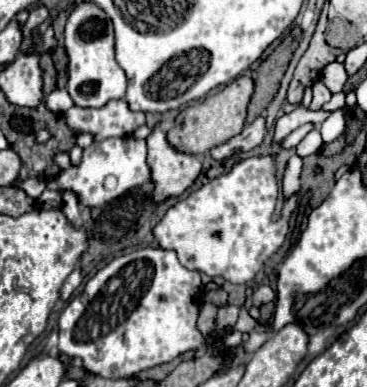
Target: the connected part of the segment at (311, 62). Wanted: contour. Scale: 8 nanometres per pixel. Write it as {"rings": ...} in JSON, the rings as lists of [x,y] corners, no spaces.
{"rings":[[[321,20],[315,34],[313,34],[313,38],[311,38],[311,44],[309,44],[307,52],[301,56],[301,60],[299,60],[299,64],[295,68],[293,80],[289,84],[287,100],[291,104],[299,104],[301,98],[303,98],[303,88],[313,84],[319,78],[319,72],[329,62],[333,62],[337,56],[339,56],[339,50],[335,50],[333,46],[327,46],[325,20]]]}

